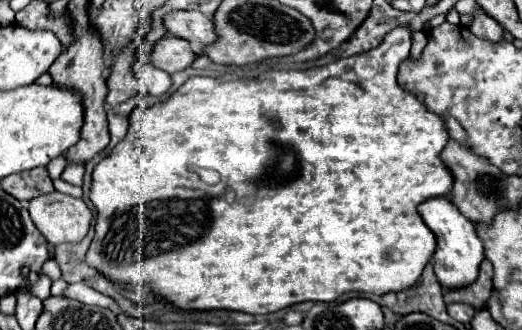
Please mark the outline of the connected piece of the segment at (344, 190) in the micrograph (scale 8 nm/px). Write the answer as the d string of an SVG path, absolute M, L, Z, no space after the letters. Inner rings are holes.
M395 28L395 32L385 36L379 48L369 52L377 62L377 72L369 80L345 78L343 74L349 72L349 68L345 68L345 60L301 72L273 70L251 80L193 76L167 102L137 108L131 116L129 134L93 170L89 198L99 214L87 262L99 268L105 276L111 276L125 294L139 304L151 304L155 296L163 296L183 310L239 310L249 314L271 314L307 300L335 302L345 292L371 292L383 296L411 288L437 246L437 238L421 220L417 204L427 198L445 198L453 188L453 176L441 160L441 152L449 140L445 118L429 112L415 94L399 88L397 84L397 66L409 56L409 36L409 28ZM205 170L213 170L219 176L217 182L205 184Z

